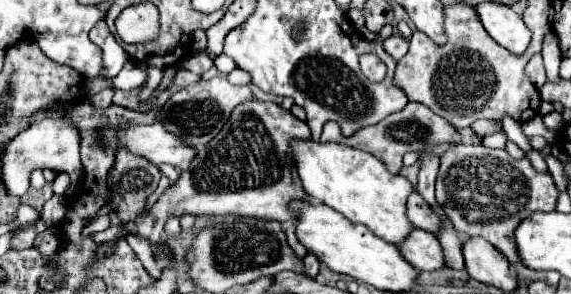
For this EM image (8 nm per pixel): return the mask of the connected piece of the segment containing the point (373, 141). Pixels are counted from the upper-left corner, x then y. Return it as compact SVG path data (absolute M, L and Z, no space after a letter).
M408 103L402 111L382 119L378 125L372 125L372 127L364 127L360 129L358 133L354 133L352 137L344 137L340 135L340 127L336 123L326 123L324 125L324 131L322 131L322 137L326 137L326 141L334 141L334 143L346 143L354 149L360 149L360 151L366 151L366 153L372 153L374 157L378 157L386 169L390 173L400 173L400 167L402 167L402 157L404 153L408 151L416 151L416 153L422 153L426 151L428 147L434 147L434 145L442 145L442 143L448 143L448 145L458 145L460 143L460 135L458 131L446 123L442 117L434 115L426 105L422 103Z

